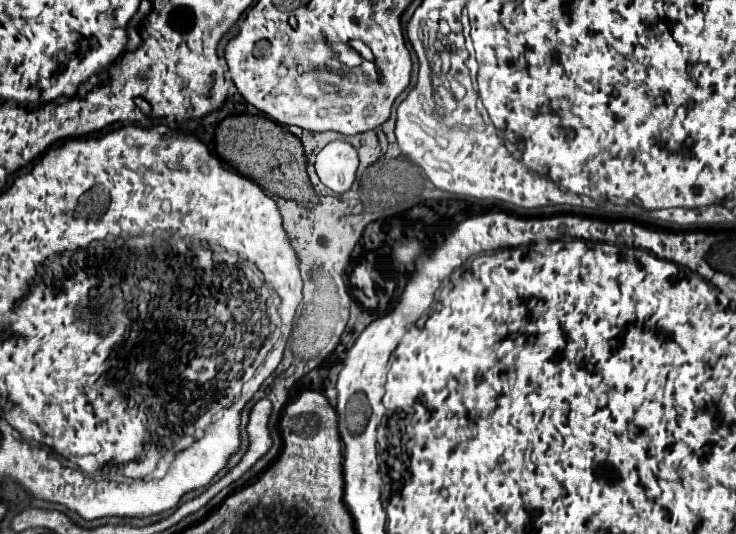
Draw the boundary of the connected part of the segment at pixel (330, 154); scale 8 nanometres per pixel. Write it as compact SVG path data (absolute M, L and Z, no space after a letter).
M343 140L327 144L315 158L317 176L327 188L331 188L337 194L347 192L353 186L357 168L359 168L357 150Z

